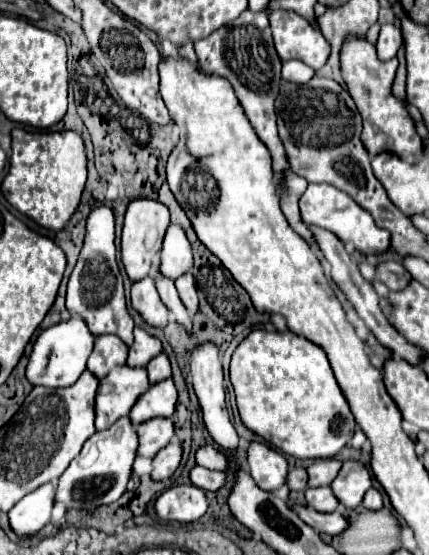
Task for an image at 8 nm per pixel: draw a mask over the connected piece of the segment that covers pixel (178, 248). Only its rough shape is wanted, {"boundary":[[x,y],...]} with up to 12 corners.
{"boundary":[[181,224],[167,228],[161,272],[179,278],[193,266]]}

